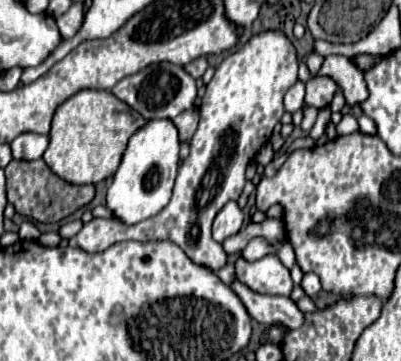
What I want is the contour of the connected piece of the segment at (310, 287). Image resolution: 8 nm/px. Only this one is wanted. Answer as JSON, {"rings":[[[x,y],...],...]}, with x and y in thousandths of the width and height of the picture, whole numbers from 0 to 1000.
{"rings":[[[761,759],[756,765],[756,781],[751,781],[751,792],[756,792],[756,803],[761,803],[761,814],[766,820],[791,820],[791,809],[800,803],[800,781],[796,781],[796,765],[791,759]]]}

